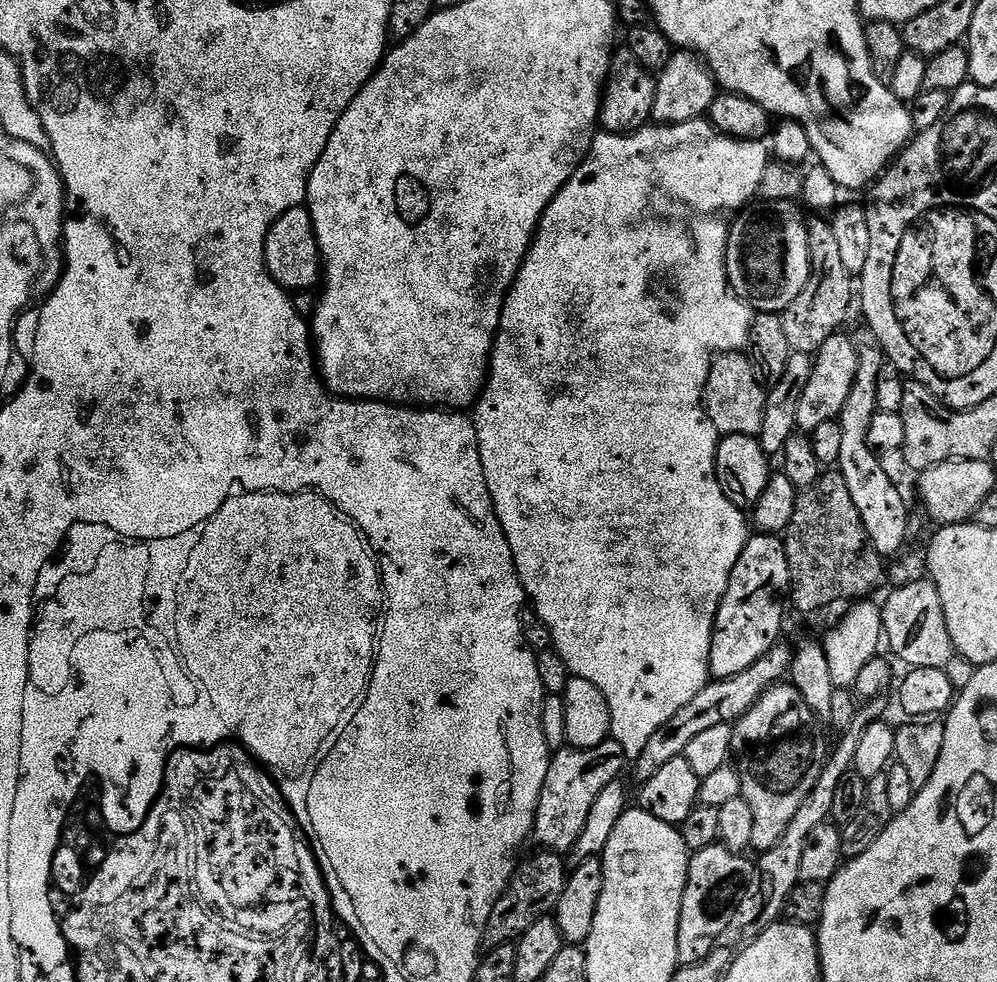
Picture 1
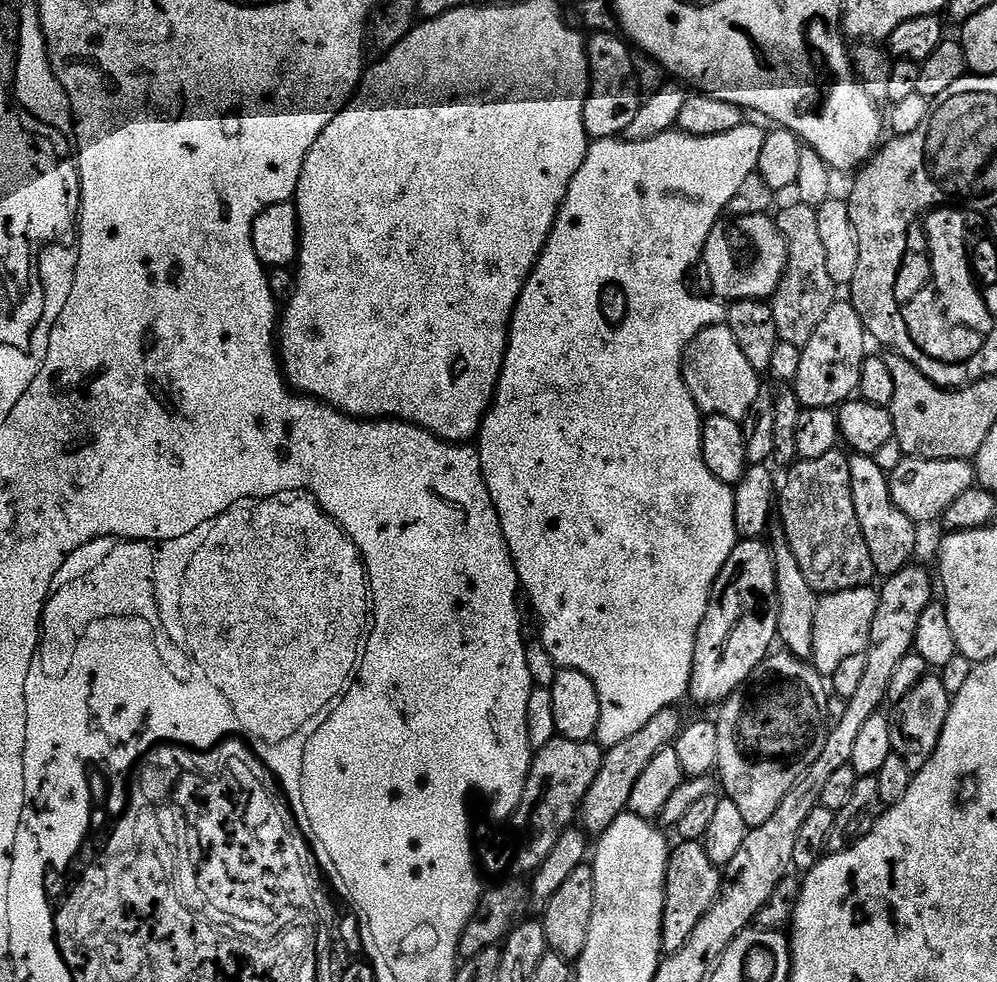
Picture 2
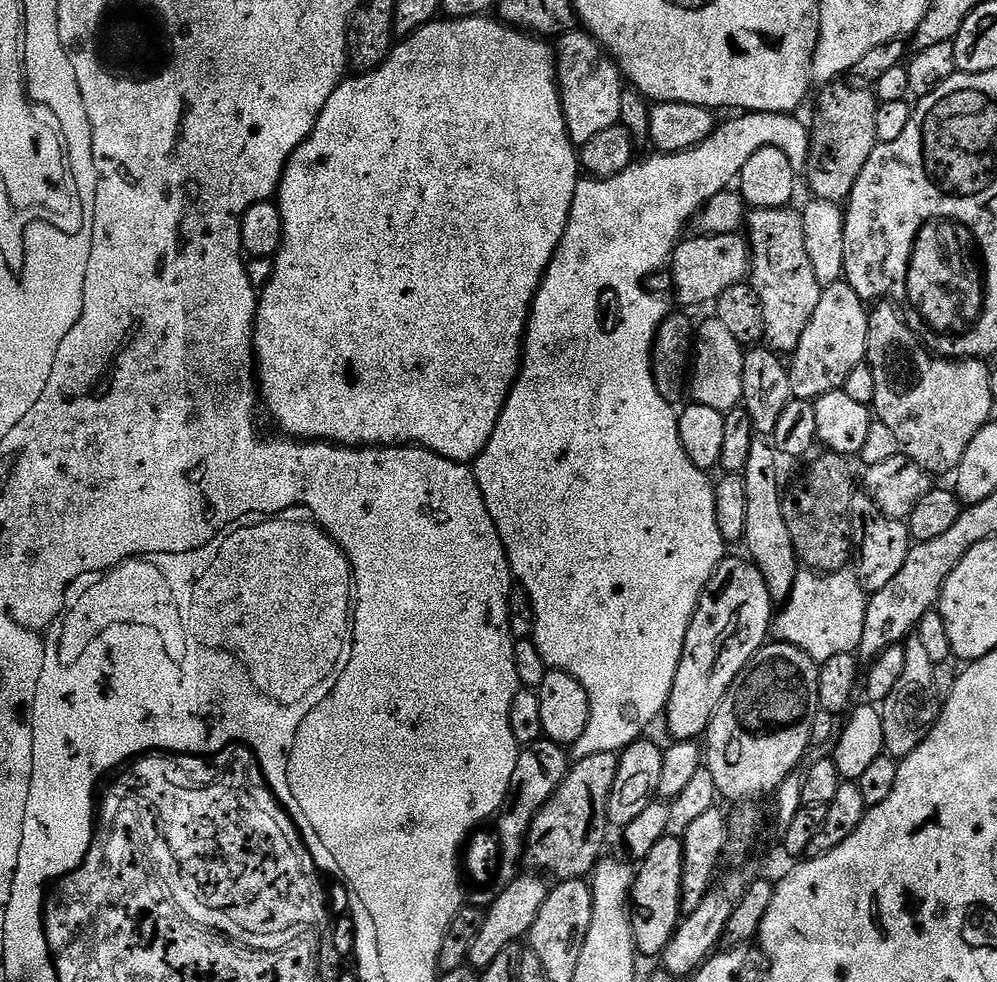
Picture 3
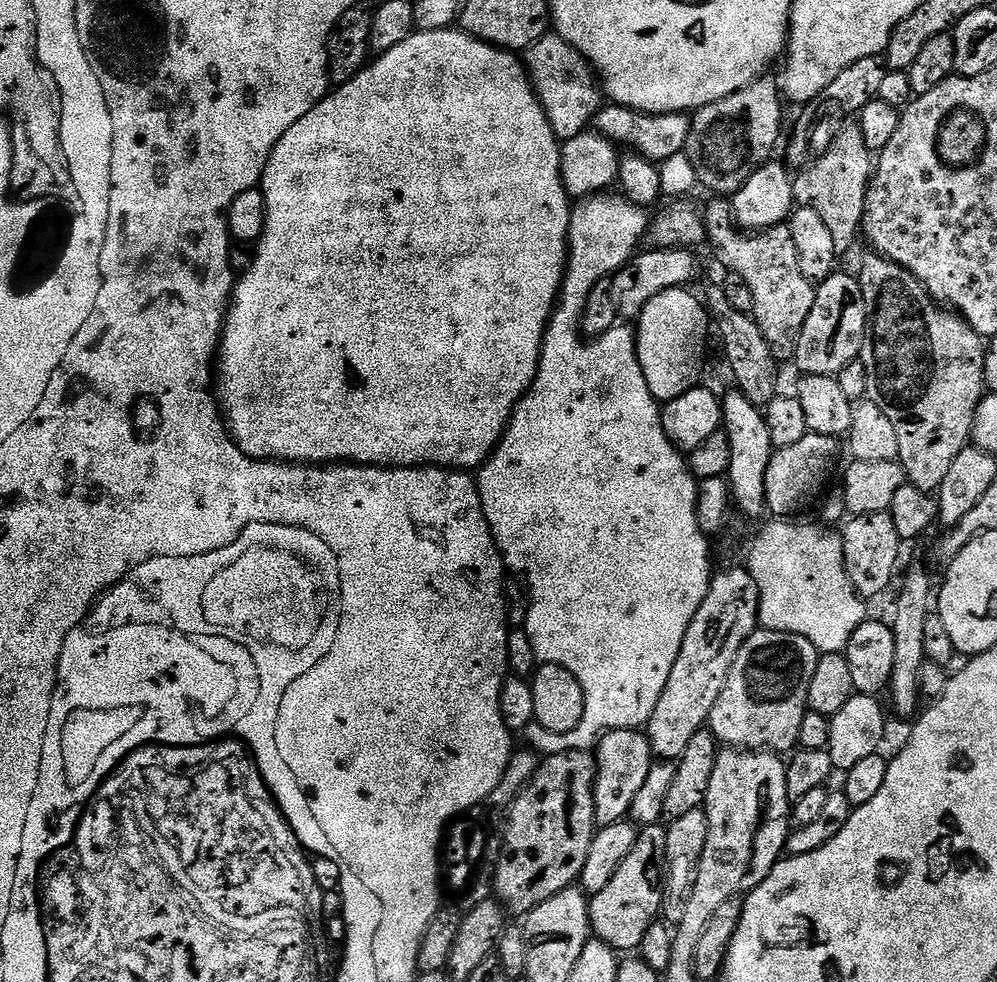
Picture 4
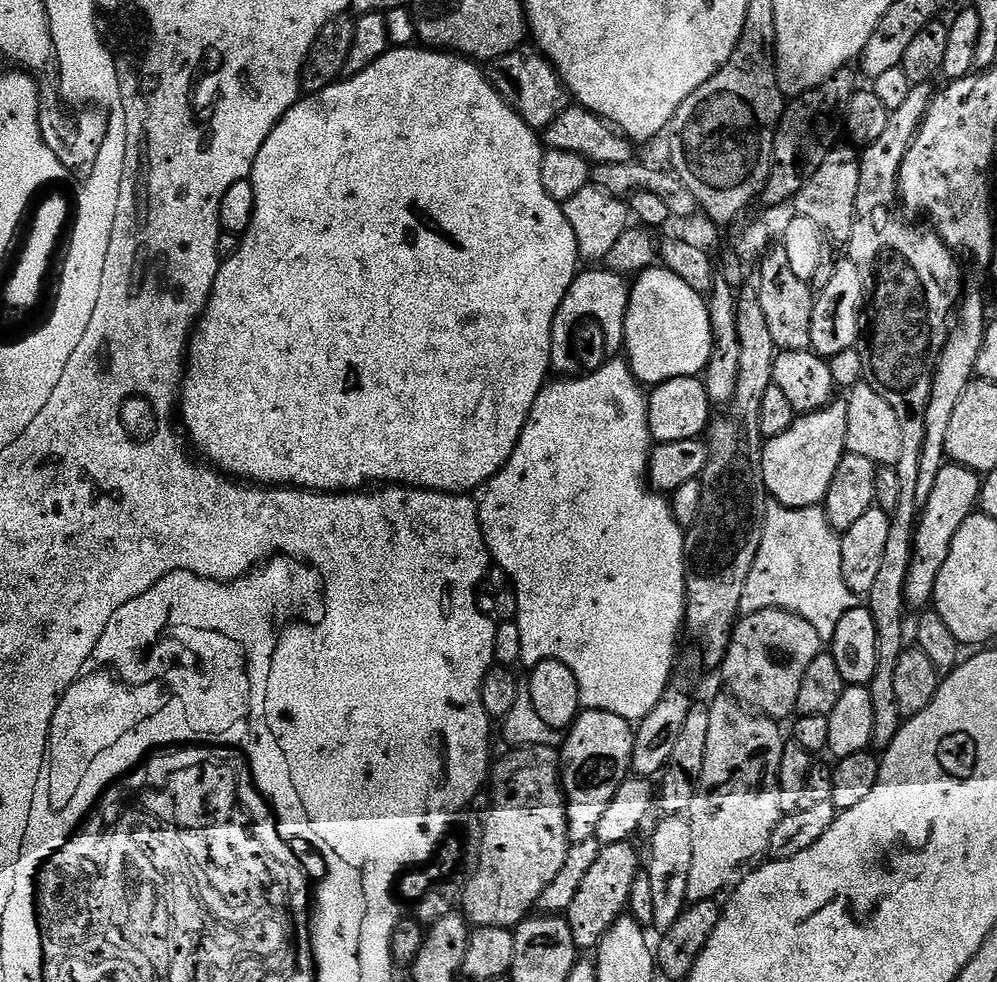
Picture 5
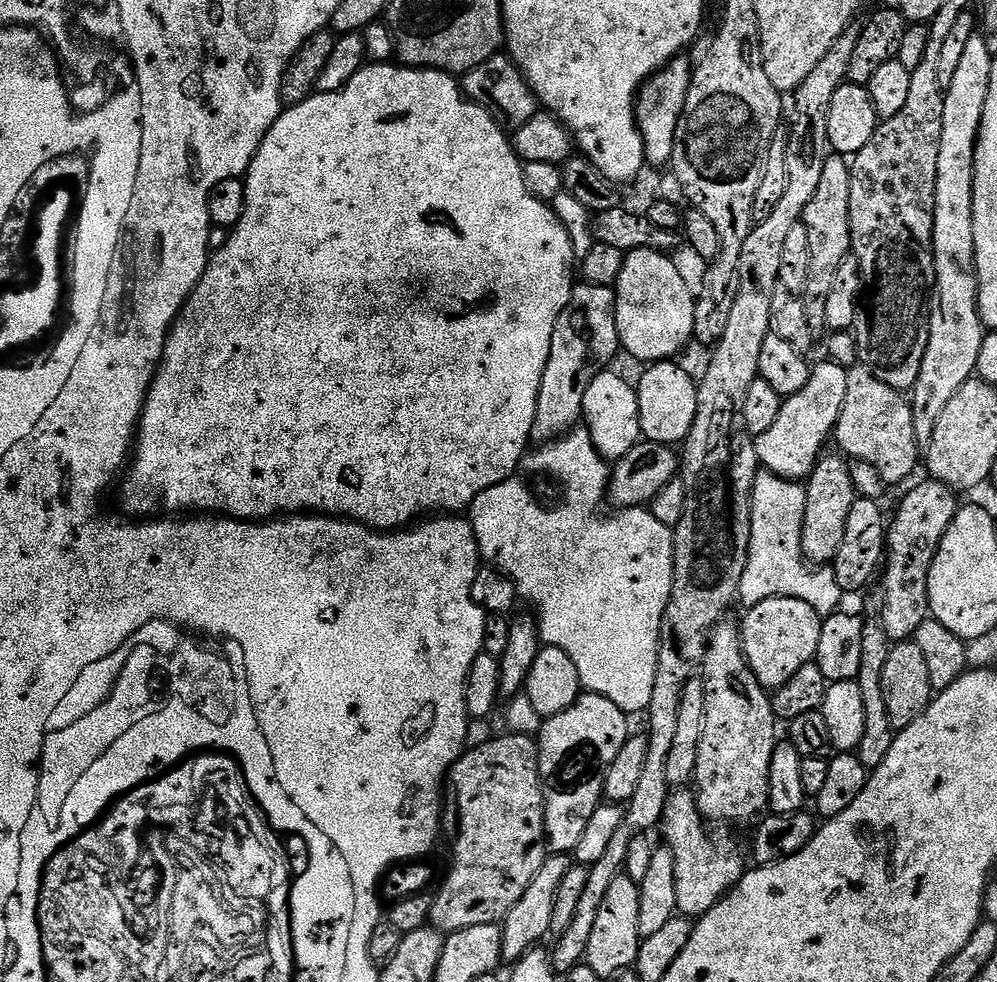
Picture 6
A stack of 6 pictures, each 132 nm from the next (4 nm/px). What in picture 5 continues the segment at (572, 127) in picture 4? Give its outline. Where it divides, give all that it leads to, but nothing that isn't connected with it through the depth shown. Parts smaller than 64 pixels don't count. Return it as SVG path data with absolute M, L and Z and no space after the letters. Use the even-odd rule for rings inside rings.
M517 50L510 54L502 54L502 58L489 60L486 64L488 81L494 90L506 101L531 128L543 130L562 114L562 110L570 107L568 89L560 80L560 74L552 63L539 51L524 52Z

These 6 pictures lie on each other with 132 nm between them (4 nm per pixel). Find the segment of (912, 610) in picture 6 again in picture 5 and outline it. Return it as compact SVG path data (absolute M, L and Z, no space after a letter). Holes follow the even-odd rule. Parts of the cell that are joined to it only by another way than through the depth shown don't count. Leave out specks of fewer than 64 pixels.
M945 463L938 473L926 506L919 509L916 532L912 535L912 557L904 586L904 602L909 609L924 610L933 603L938 574L942 574L942 566L946 566L954 534L958 534L958 526L977 511L981 487L981 477L960 464Z

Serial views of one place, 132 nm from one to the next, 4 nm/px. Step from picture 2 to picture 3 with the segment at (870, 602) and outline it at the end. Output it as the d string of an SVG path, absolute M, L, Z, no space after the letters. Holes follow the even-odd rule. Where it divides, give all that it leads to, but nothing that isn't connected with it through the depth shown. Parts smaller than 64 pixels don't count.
M851 567L842 568L836 572L817 574L812 570L797 571L794 578L792 596L775 613L774 632L781 641L801 648L817 665L826 662L826 658L834 658L834 654L855 653L862 642L862 626L866 622L866 606L869 593L864 591L863 583Z

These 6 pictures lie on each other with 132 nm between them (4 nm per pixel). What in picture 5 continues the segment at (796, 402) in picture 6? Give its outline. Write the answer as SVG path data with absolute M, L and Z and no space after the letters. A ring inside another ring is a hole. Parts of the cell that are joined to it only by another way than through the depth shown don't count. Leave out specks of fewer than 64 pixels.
M834 400L818 411L799 415L784 434L776 435L763 445L761 485L775 503L794 509L817 507L823 503L838 463L846 455L847 421L847 401Z

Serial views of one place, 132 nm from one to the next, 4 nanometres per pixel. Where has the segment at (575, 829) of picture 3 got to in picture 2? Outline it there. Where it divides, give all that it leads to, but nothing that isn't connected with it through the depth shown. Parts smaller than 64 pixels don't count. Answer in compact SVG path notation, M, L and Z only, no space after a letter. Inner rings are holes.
M675 707L663 708L657 716L650 718L650 722L646 722L646 726L642 726L642 730L638 730L638 734L630 734L630 738L626 738L626 742L618 742L618 746L605 751L602 770L598 770L598 776L594 778L594 784L590 786L582 805L582 820L584 816L582 827L589 837L599 838L619 816L625 815L630 794L634 790L634 782L638 782L638 778L642 776L642 770L646 770L646 766L650 764L654 754L658 754L663 748L669 747L680 734L682 719L680 720L676 711Z

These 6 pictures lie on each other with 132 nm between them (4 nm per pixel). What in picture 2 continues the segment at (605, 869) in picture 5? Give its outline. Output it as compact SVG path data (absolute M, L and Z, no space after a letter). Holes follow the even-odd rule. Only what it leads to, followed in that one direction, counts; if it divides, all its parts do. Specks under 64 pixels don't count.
M685 840L677 843L668 857L668 879L664 882L664 917L660 943L665 953L682 950L686 938L704 917L704 911L716 901L722 887L721 869L710 860L703 843Z

